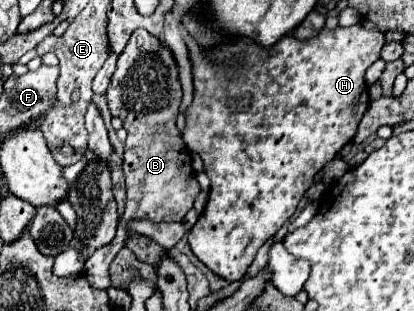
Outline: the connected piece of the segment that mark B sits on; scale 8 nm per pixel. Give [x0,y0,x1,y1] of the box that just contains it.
[85,30,201,288]

